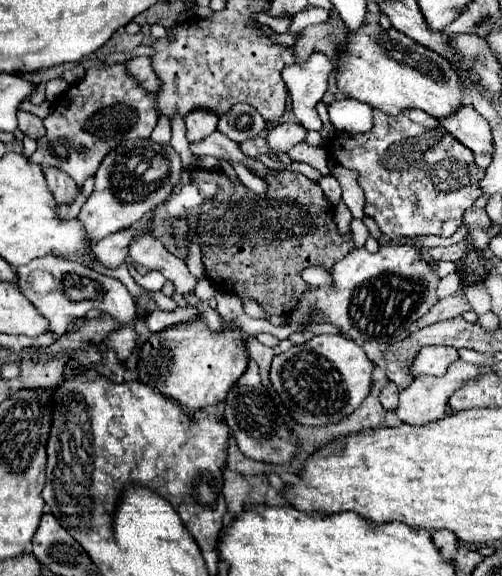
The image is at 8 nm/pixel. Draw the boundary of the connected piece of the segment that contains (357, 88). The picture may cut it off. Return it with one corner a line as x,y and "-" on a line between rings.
364,22
360,30
346,32
346,46
338,52
336,86
344,96
366,102
374,108
384,110
386,114
398,114
404,108
420,108
434,118
444,118
452,114
462,104
462,96
464,96
458,82
458,74
452,70
446,58
442,58
434,50
428,50
426,46
420,46
418,42
412,42
412,38
400,34
396,28
384,30
378,22
370,22
370,24

